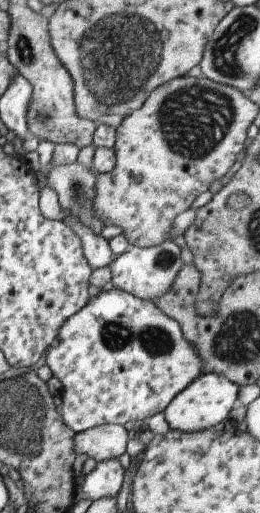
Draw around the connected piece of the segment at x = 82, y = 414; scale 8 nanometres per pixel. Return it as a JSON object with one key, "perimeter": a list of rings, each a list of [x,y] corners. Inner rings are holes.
{"perimeter":[[[120,289],[99,290],[95,297],[89,298],[85,306],[60,327],[45,356],[45,365],[63,385],[58,414],[74,434],[96,425],[124,425],[128,420],[143,426],[151,416],[163,413],[169,402],[201,374],[200,359],[183,339],[179,326],[151,301],[137,299]]]}

